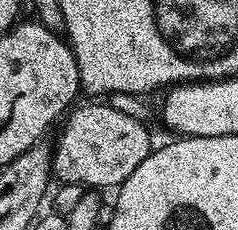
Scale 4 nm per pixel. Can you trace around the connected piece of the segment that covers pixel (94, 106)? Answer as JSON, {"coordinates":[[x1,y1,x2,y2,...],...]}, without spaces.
{"coordinates":[[89,101,86,107,74,106,64,120,65,128,51,151,51,171,58,180,80,183,86,189,120,188,121,182,148,157,149,131,133,115,108,107,105,101]]}

